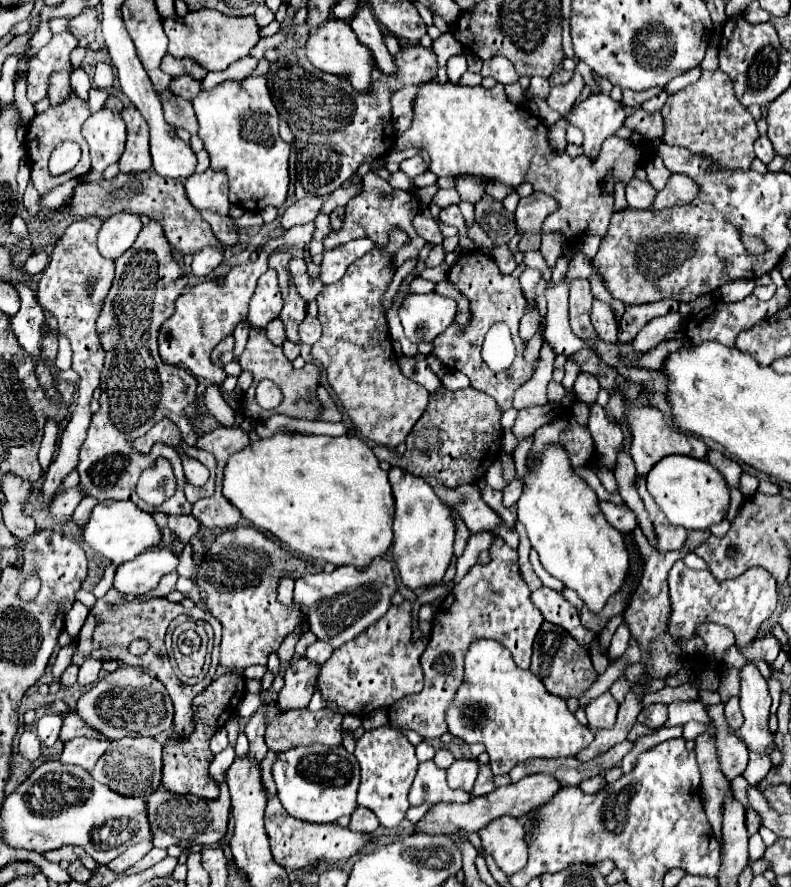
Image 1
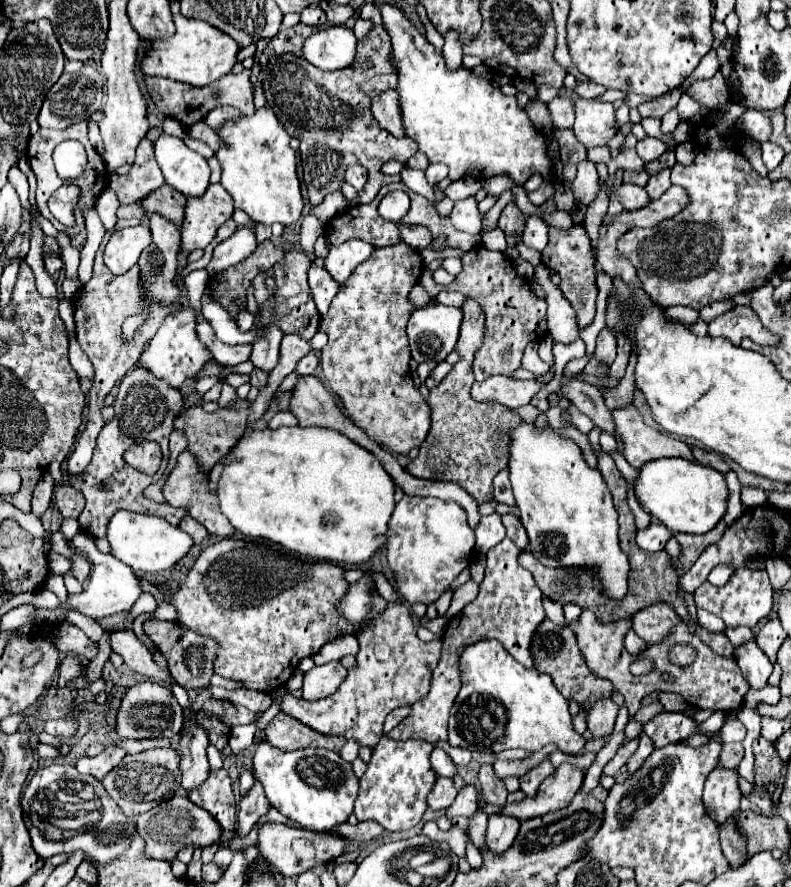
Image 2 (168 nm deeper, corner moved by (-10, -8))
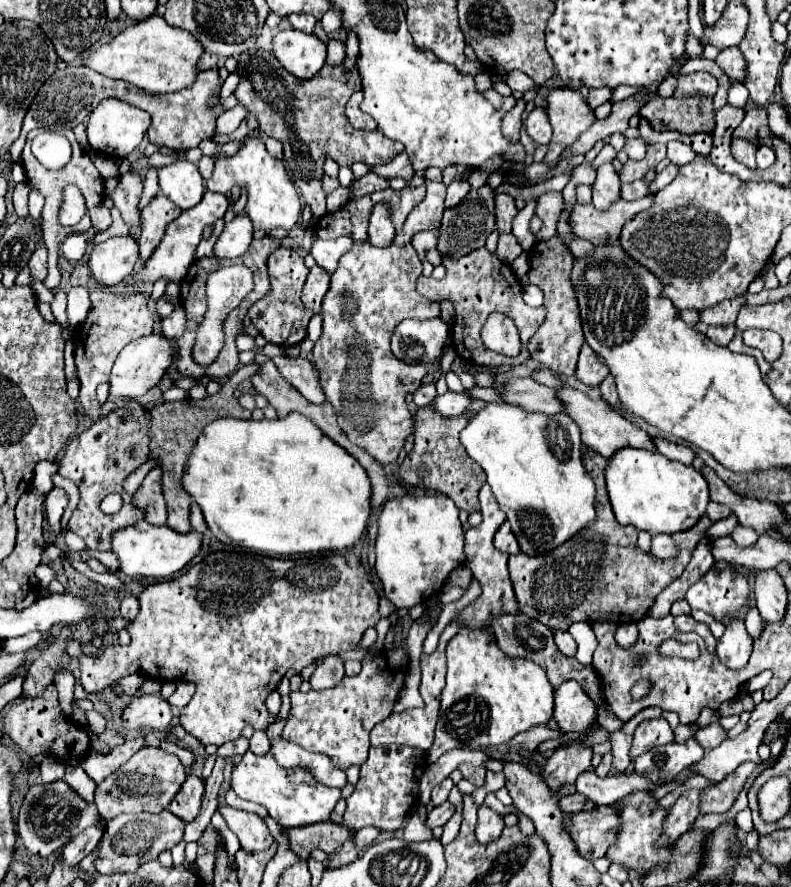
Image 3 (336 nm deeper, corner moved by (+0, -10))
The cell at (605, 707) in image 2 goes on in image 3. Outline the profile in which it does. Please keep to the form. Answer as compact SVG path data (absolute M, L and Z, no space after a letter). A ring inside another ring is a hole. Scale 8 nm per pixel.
M566 680L554 690L554 716L564 732L586 732L596 718L596 704L576 680Z

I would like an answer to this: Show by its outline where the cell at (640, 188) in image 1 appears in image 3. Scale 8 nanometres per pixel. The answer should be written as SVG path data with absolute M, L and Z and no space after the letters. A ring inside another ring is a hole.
M604 164L598 168L596 182L592 184L592 204L604 210L604 206L610 206L616 198L620 198L620 178L612 164Z

